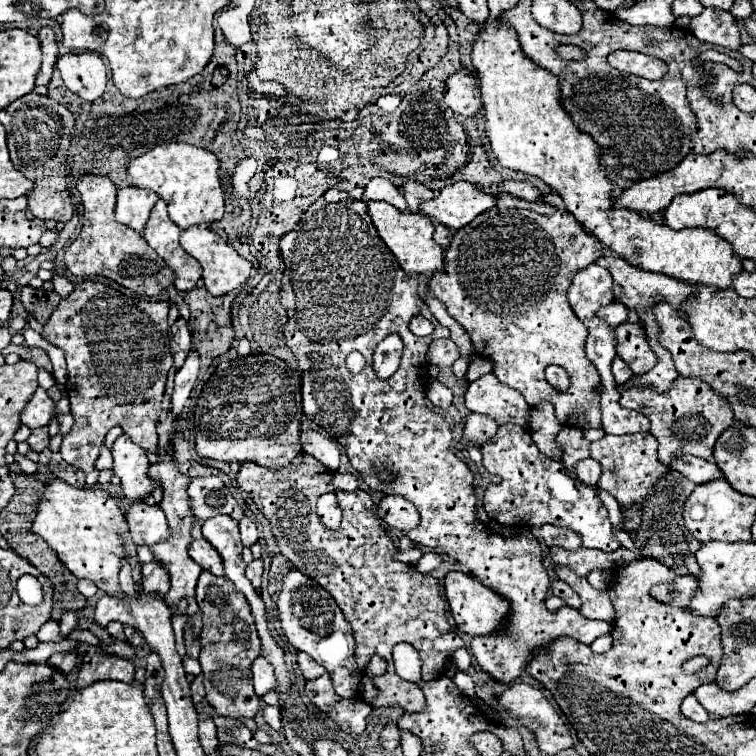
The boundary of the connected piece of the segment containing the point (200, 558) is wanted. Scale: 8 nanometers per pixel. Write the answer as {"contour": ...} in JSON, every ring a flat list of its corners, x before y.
{"contour":[[204,538,202,540,192,540,192,544,188,546,188,554,204,570,212,572,214,576,224,576,222,556,218,556,218,552,214,552,214,546,210,546,208,540,204,540]]}

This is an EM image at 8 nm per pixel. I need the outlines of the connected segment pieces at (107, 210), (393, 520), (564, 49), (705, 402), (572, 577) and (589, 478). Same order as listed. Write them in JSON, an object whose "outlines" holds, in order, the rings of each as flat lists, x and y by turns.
{"outlines":[[[86,174,78,178,76,188,80,190,84,204,84,226,78,238,64,252,66,268,74,276,106,276,140,296,166,296,166,288,174,282,174,272,170,272,168,264,150,248,140,232,134,232,132,228,116,222,114,206,118,188,114,182,106,176]],[[384,496,384,500,378,506,380,518,398,530,414,530,420,524,420,514,414,508,412,502,408,502,402,496]],[[560,44,556,48,556,54,562,60,584,60,586,58,586,52,582,52,582,48,576,48,572,44]],[[680,376,670,392,654,392,654,388,628,388,620,396,620,404,648,416,652,424,650,434,654,434,658,440,658,460,664,466,678,460,678,456,684,454,684,448,696,448,698,458,712,458,714,442,728,426,734,424,730,404,698,378]],[[558,568,556,570,556,576,560,580,564,580,566,584,570,584,582,598,582,608,580,608,580,614,586,616,586,618,592,618,592,620,608,620,612,622,614,620,614,608,610,604,610,598,606,592,596,592,586,578,582,576,576,576,574,572,570,572,568,568]],[[588,456,588,458,584,458,584,460,580,460,576,464,576,476,578,476,578,480,584,482,584,484,588,484,588,486,594,486,598,482,600,472,602,472,602,468,600,468,598,460,594,460,592,456]]]}

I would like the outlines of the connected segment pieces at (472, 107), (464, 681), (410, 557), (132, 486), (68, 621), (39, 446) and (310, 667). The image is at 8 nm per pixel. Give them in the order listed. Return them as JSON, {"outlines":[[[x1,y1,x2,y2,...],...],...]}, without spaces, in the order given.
{"outlines":[[[466,72,450,74,446,80,444,90,444,102,450,106,456,114,462,116,474,116,478,110,482,110,482,98,478,80]],[[458,670,452,680,454,680,454,684,456,684,466,696,474,696,474,682,472,682,472,678,470,678,466,672,460,672,460,670]],[[412,548,412,550,402,550,400,554,396,554,396,558,400,562,408,562,408,564,416,564,420,558,422,558,422,550,420,548]],[[122,434,112,444,112,456,114,456,114,474,122,480,122,490,126,498,140,500,158,486,158,482,150,480,148,476,150,460,146,456,146,450,134,444,130,436]],[[64,612,60,618,60,630,62,634,70,634,78,622,78,616,74,612]],[[42,426,42,428,32,430,32,434,30,434,30,438,28,438,30,448,32,448,32,450,36,450,36,452,42,452,42,450,48,446,48,442,50,442,48,426]],[[298,652,298,668,306,680,314,680,314,678,326,674,326,668,322,668,314,658,306,656,306,652]]]}

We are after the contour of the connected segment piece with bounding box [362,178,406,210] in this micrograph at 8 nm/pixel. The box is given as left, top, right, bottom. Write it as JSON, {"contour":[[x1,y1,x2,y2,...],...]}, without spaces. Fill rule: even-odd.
{"contour":[[372,178,372,180,366,184,366,192,364,192,362,198,364,198,366,202,368,202,368,200,384,200,384,202,396,206,398,210,406,210,406,200,404,200,404,196,400,194,400,190,398,190,392,182,388,182,388,180,384,180,384,178]]}

